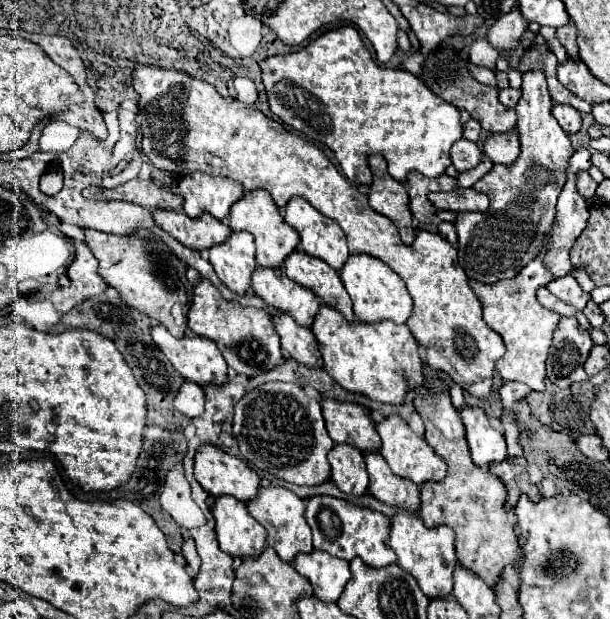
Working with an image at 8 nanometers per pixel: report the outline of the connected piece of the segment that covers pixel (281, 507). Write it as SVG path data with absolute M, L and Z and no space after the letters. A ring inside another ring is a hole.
M261 487L257 501L249 501L249 515L257 519L267 529L267 547L275 549L275 553L291 563L299 553L311 553L311 529L305 521L305 501L299 499L293 491L283 487Z

